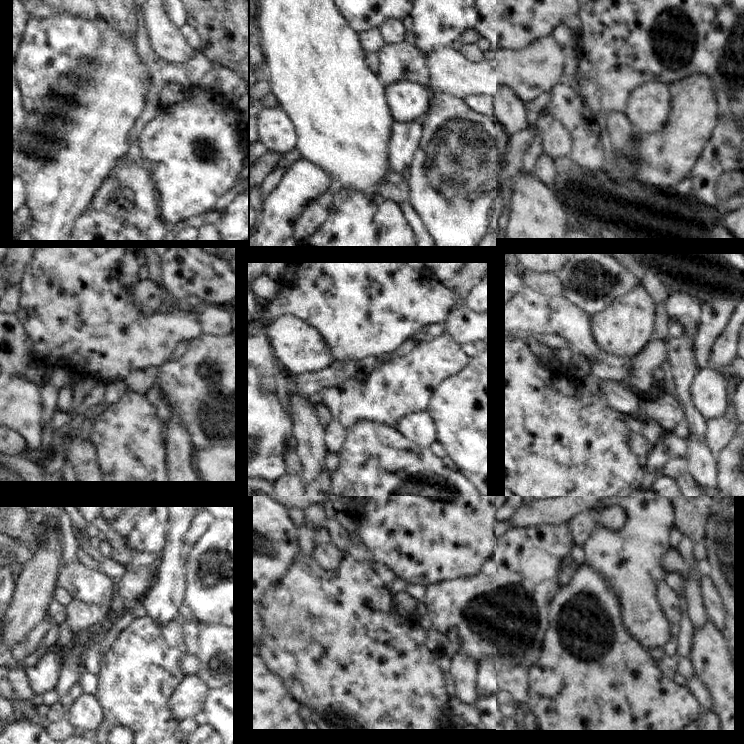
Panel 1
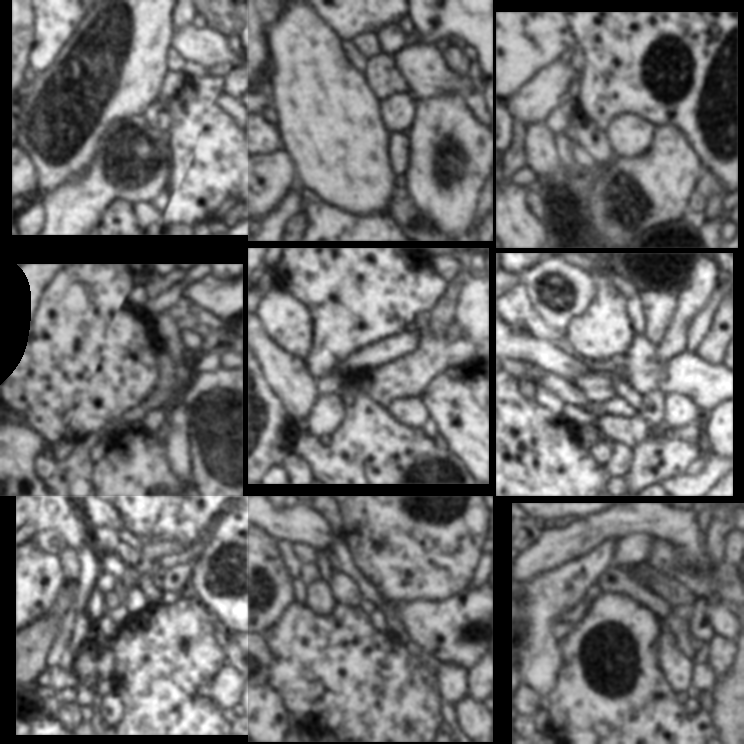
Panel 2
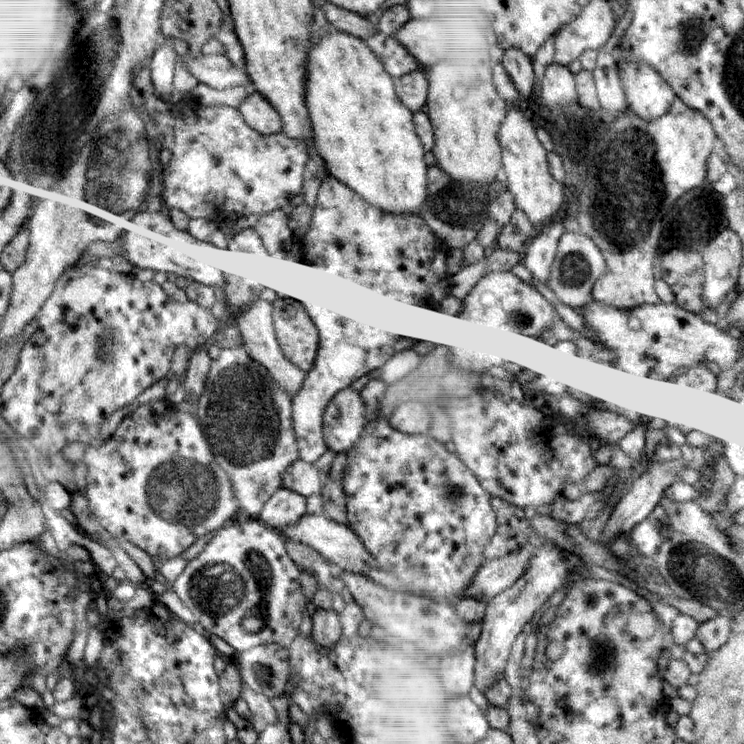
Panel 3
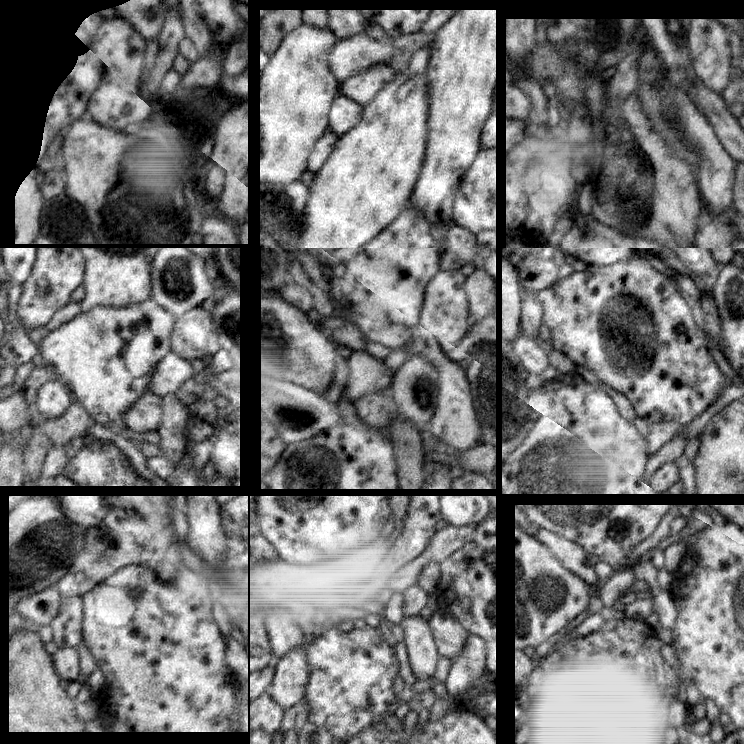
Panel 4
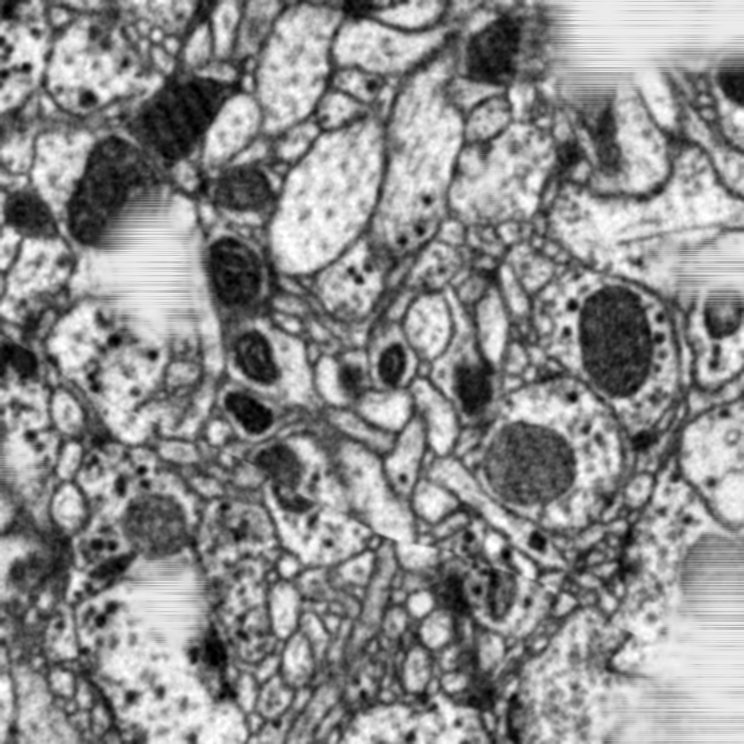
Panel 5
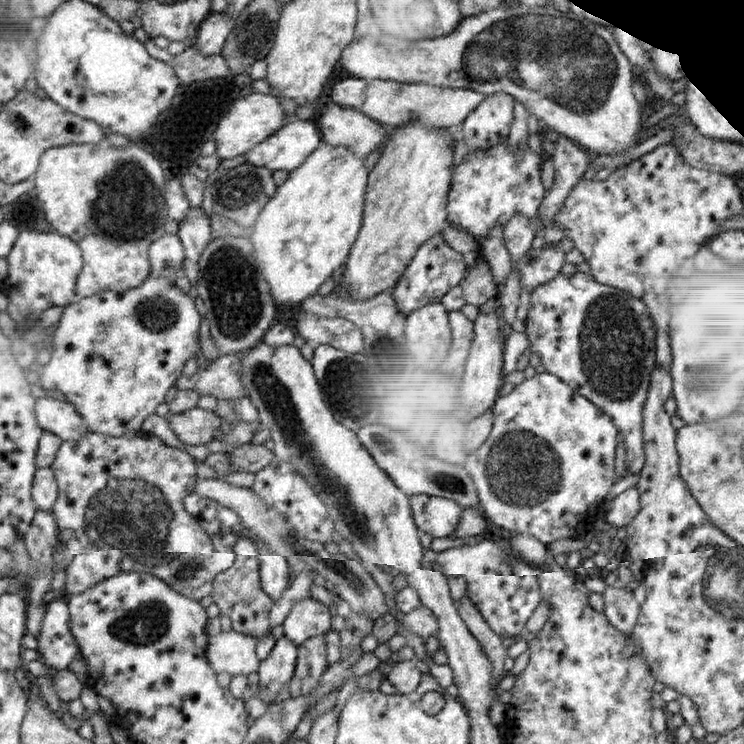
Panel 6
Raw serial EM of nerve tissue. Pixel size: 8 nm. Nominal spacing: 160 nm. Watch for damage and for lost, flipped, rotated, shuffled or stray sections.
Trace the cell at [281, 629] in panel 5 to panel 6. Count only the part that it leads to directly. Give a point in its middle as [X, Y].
[275, 574]

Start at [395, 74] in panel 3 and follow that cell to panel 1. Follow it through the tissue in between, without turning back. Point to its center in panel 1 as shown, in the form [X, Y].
[397, 62]

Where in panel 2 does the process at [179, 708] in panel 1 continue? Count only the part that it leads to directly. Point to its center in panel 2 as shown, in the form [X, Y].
[225, 691]

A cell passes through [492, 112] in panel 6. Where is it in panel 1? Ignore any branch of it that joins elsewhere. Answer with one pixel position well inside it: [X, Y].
[274, 129]

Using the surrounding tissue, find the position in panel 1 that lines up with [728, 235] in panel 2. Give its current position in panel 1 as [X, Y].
[740, 200]

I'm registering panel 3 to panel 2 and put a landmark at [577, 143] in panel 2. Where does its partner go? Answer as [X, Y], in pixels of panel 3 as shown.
[595, 105]

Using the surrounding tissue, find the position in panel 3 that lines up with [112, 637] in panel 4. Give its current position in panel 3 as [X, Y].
[644, 655]

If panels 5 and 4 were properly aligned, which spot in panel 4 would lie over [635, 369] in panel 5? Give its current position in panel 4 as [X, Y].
[644, 366]

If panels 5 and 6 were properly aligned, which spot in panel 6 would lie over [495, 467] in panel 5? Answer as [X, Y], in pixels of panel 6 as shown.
[496, 474]

